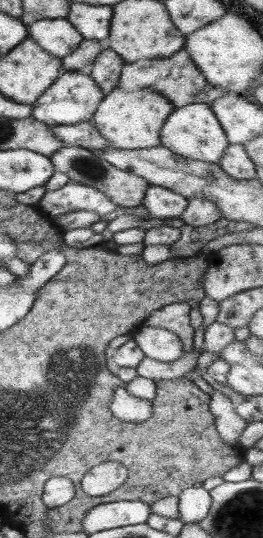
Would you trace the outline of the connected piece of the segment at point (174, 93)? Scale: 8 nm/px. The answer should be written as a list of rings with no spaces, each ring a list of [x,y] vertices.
[[[184,49],[176,51],[174,55],[170,55],[166,59],[139,59],[136,63],[126,63],[124,69],[122,69],[119,83],[120,85],[117,85],[117,87],[124,89],[124,91],[134,91],[146,87],[166,95],[170,99],[170,103],[174,103],[176,108],[190,105],[191,103],[209,104],[214,99],[226,95],[226,91],[220,91],[218,87],[210,87],[210,83],[206,83],[206,79],[196,69],[196,65],[192,63],[190,55]]]

